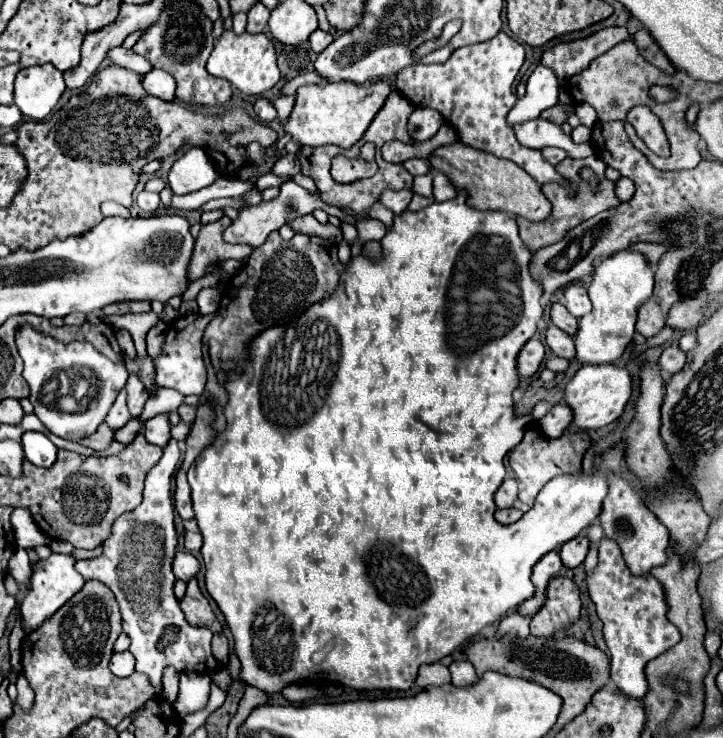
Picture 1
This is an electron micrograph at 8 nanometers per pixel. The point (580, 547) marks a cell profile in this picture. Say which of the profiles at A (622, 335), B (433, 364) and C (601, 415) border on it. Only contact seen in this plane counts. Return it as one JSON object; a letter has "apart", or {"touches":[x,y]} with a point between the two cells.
{"A":"apart","B":{"touches":[571,539]},"C":"apart"}

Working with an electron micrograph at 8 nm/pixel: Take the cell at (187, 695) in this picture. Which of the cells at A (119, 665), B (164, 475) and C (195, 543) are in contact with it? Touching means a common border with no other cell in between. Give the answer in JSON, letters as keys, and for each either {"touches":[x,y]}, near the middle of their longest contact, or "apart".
{"A":"apart","B":{"touches":[195,672]},"C":"apart"}

